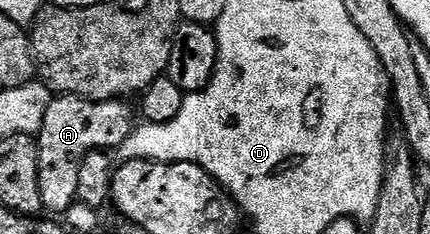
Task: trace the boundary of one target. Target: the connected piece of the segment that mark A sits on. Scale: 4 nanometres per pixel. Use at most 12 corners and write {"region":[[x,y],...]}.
{"region":[[51,97],[38,130],[43,211],[78,201],[80,164],[134,130],[131,103]]}

